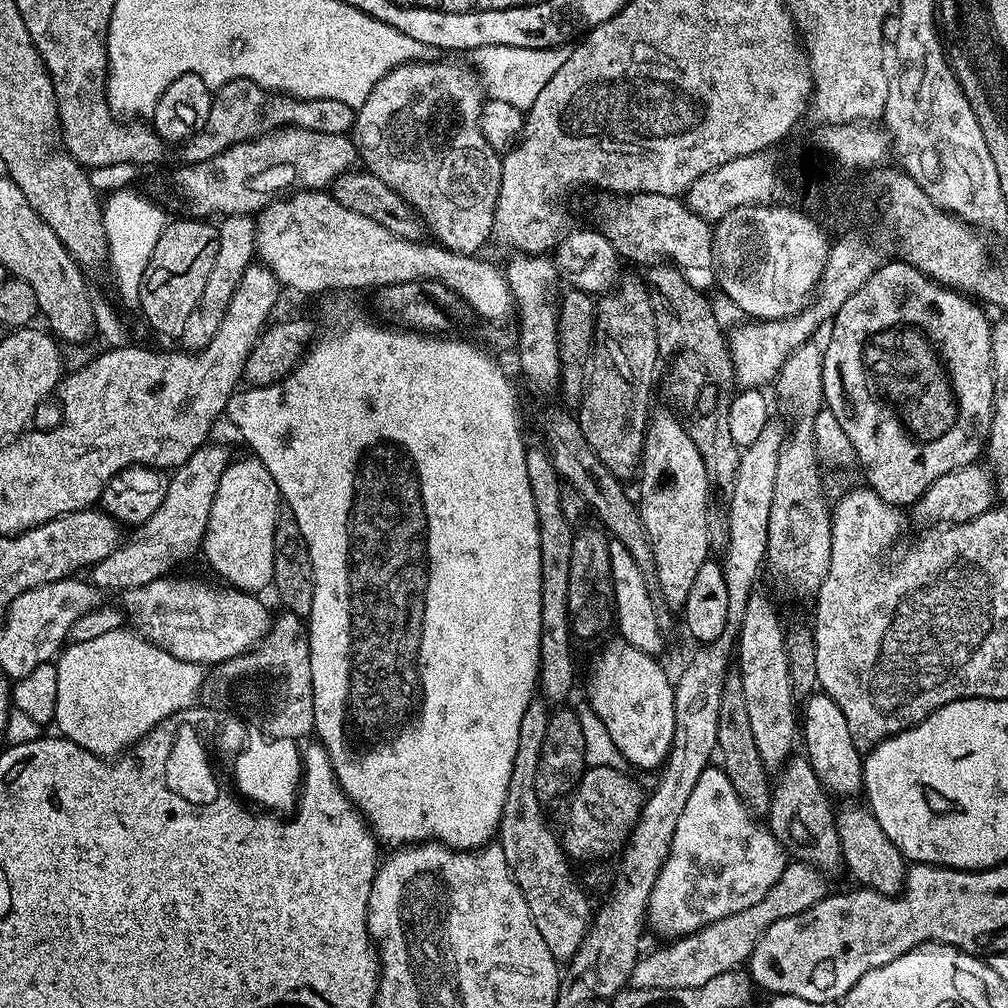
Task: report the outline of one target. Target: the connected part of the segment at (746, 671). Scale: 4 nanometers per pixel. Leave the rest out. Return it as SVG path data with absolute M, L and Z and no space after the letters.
M759 590L753 591L748 601L746 602L746 614L742 614L742 626L738 633L738 643L734 649L735 663L740 663L738 675L742 682L742 694L746 698L746 711L750 718L750 731L754 733L754 743L758 746L758 754L762 758L764 767L769 770L779 770L783 768L784 763L788 760L789 756L793 755L795 746L798 744L798 704L792 694L792 687L790 686L790 668L786 666L786 646L784 645L784 633L786 631L785 625L780 625L780 616L776 613L776 608L763 596Z

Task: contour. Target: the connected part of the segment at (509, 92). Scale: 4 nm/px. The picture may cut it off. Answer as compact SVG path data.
M490 46L478 48L471 53L471 65L476 69L489 97L498 102L507 102L509 106L518 106L527 110L534 106L534 98L542 94L546 82L558 74L562 62L570 58L572 48L519 48L518 46Z

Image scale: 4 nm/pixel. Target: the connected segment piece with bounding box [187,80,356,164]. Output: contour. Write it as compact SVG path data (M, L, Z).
M228 80L212 101L212 113L206 126L187 145L191 163L206 162L235 144L253 140L273 128L305 128L322 134L348 134L356 121L355 111L344 102L333 100L298 100L287 94L266 92L249 80Z

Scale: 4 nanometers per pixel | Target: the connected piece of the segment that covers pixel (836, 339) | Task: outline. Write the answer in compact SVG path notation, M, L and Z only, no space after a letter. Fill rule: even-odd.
M899 258L893 261L893 264L881 263L876 273L866 282L866 286L862 286L858 294L850 294L850 298L842 302L842 310L838 310L838 314L832 317L830 321L832 333L828 336L828 344L823 345L822 390L826 408L833 412L843 433L852 444L852 455L855 462L860 463L860 468L868 479L865 480L867 487L876 492L878 498L882 498L887 504L912 506L933 482L942 478L942 474L950 474L981 459L994 414L992 324L987 314L983 312L985 309L973 297L954 288L945 288L938 281L932 280Z

